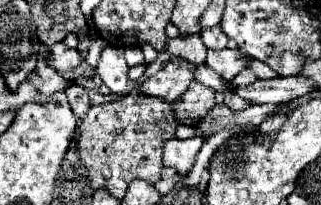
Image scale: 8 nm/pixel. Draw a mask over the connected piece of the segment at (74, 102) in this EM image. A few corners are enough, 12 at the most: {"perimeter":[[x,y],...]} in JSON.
{"perimeter":[[80,84],[66,90],[70,108],[78,118],[90,110],[90,98]]}

